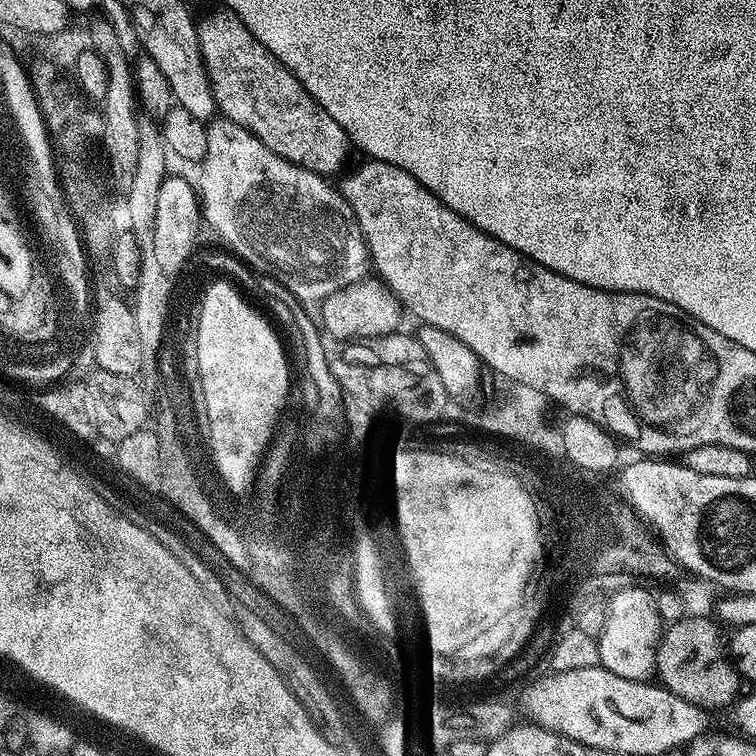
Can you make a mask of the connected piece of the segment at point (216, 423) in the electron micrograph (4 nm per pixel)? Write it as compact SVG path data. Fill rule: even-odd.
M215 284L212 287L212 292L206 293L206 299L204 299L204 310L203 310L203 319L200 320L200 368L204 368L204 397L206 398L206 418L208 419L208 424L213 429L212 430L212 445L214 445L214 458L215 460L220 460L220 472L224 476L228 476L228 482L232 483L237 490L244 489L244 484L254 484L254 481L257 479L257 471L261 466L262 457L265 455L266 449L269 447L270 441L268 439L272 436L272 427L276 424L276 419L280 416L280 411L284 408L284 399L288 396L288 360L284 357L284 348L280 345L280 340L276 337L276 332L259 316L256 312L248 312L248 308L244 304L240 304L242 300L241 293L236 292L232 288L227 288L224 284Z

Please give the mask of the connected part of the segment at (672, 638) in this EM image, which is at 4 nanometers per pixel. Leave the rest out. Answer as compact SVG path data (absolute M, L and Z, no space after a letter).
M687 615L671 621L663 629L660 644L656 648L655 675L659 683L678 694L678 698L705 710L727 709L735 705L742 692L742 677L730 661L725 645L724 648L720 645L719 630L711 619L703 615Z

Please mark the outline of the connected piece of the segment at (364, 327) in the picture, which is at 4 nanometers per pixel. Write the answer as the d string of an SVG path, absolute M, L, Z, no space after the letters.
M365 278L350 286L342 286L342 290L334 290L326 299L319 301L321 329L334 338L351 342L353 340L369 340L371 336L391 336L400 324L402 305L398 297L389 290L379 278Z

